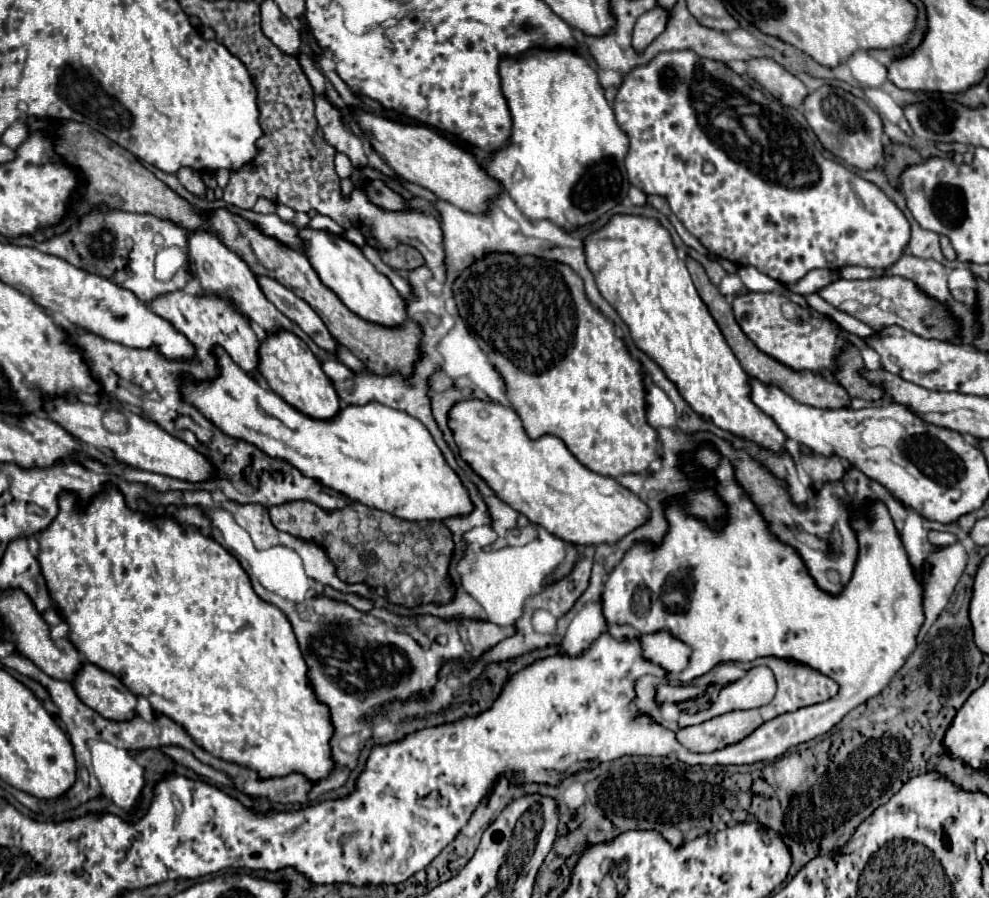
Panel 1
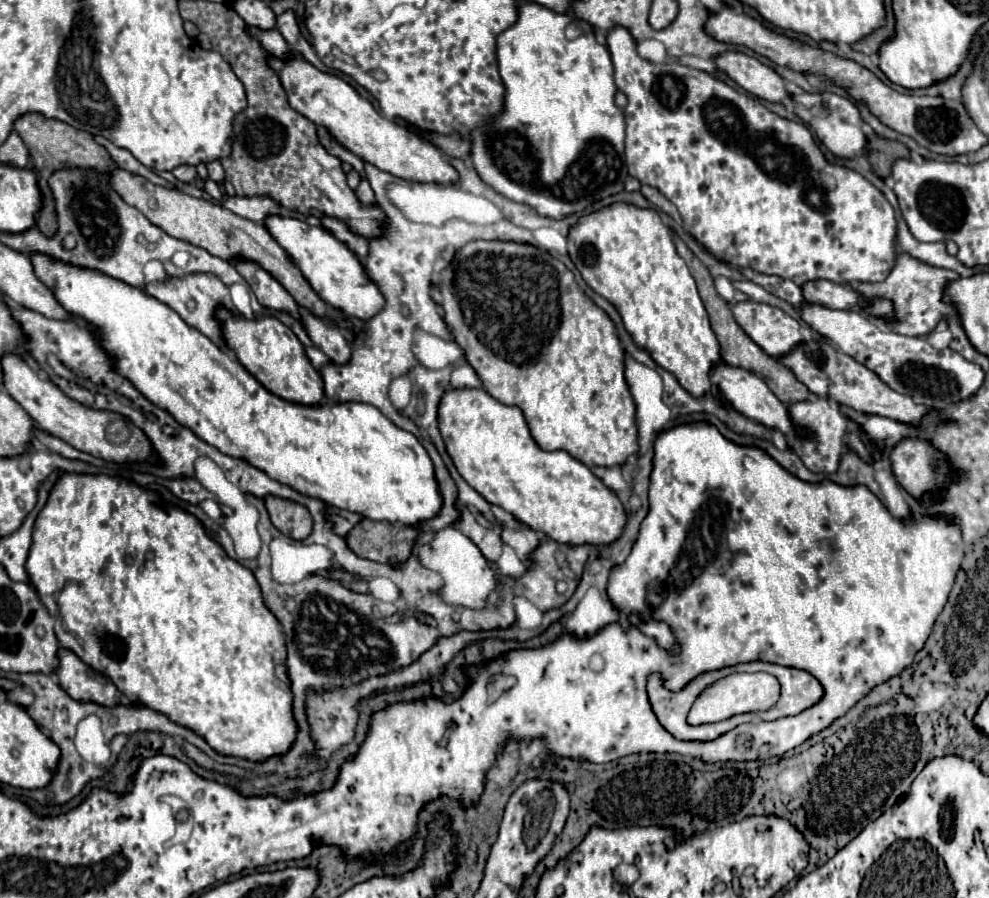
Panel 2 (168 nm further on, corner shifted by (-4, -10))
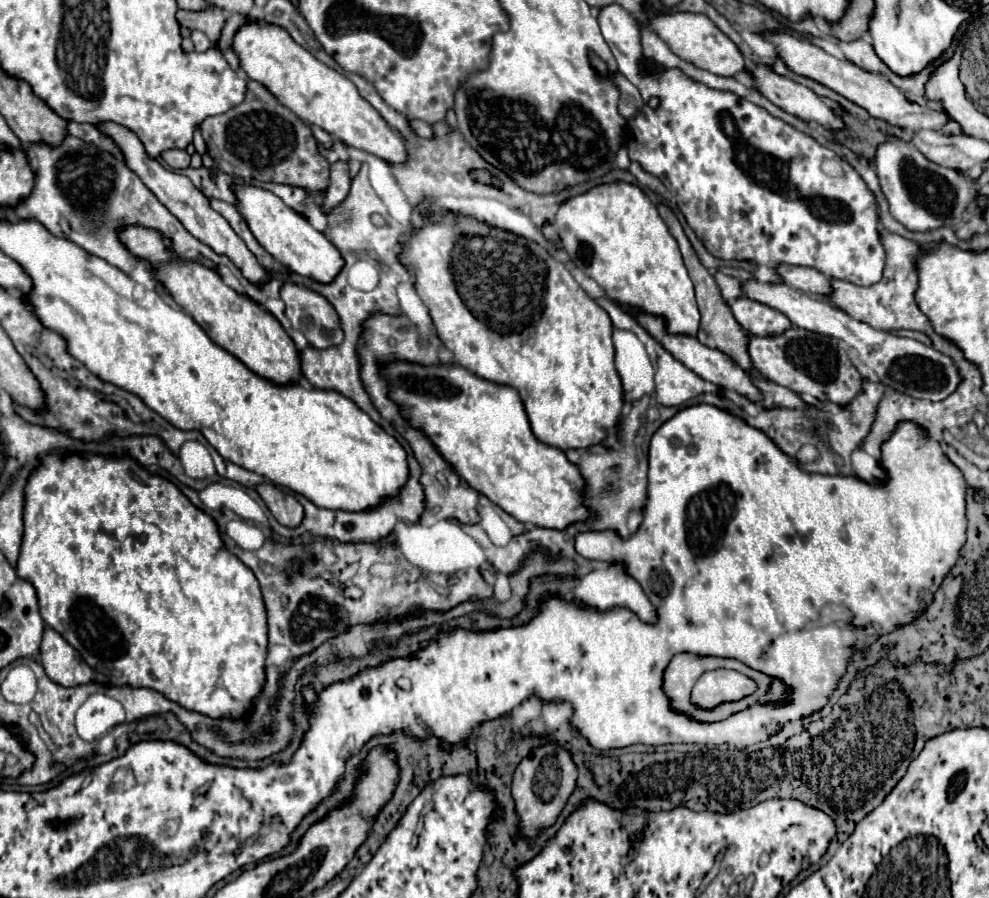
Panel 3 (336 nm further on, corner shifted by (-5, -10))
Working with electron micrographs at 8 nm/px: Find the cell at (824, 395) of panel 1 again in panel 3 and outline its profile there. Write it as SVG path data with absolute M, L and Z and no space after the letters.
M658 205L658 211L660 211L660 217L664 219L664 223L668 225L672 237L674 237L674 239L678 241L678 245L680 245L680 253L682 253L682 257L684 257L684 265L686 265L688 275L690 275L690 279L692 279L692 283L694 283L694 289L696 289L696 303L698 303L698 311L700 311L700 329L698 329L698 335L696 335L698 341L704 343L704 345L708 345L708 347L712 347L712 349L718 349L718 351L726 353L726 355L728 355L730 359L734 359L742 369L752 371L756 377L760 377L760 373L754 369L754 365L752 365L752 361L750 361L750 357L748 357L748 335L746 335L746 331L736 323L736 319L734 319L728 303L726 303L726 301L722 299L722 295L720 295L720 289L718 289L718 285L716 285L714 277L708 273L708 269L706 269L706 267L700 263L700 259L696 257L696 253L694 253L694 249L692 249L692 245L690 245L690 241L688 241L688 237L686 237L686 233L684 233L680 221L678 221L676 215L672 213L672 209L666 207L666 205Z

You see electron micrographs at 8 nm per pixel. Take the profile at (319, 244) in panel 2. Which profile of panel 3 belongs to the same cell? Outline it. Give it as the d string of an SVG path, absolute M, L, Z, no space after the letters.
M244 183L234 187L234 195L238 201L236 207L248 223L252 235L280 265L320 283L330 283L340 273L344 265L340 251L320 231L316 231L300 213L284 205L284 201L276 197L272 191Z

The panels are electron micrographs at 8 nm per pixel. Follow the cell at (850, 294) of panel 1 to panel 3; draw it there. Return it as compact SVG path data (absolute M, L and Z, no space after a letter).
M780 265L776 267L776 273L780 275L780 279L796 289L802 289L804 293L810 295L830 295L832 287L830 287L830 279L820 275L816 269L812 267L792 267L792 265Z

